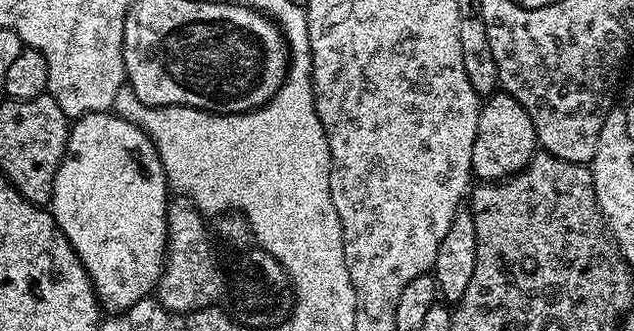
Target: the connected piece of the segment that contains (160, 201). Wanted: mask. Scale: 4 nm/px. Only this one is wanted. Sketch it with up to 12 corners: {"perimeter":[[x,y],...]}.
{"perimeter":[[135,123],[70,125],[51,213],[106,311],[156,291],[171,187]]}

